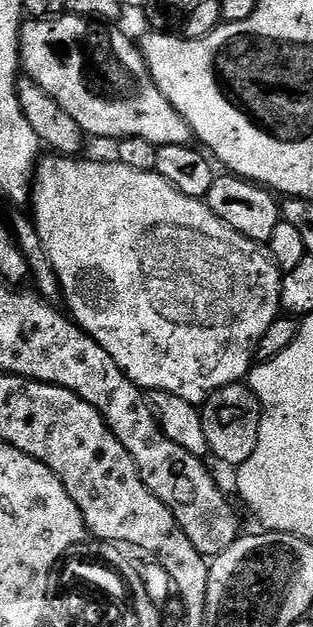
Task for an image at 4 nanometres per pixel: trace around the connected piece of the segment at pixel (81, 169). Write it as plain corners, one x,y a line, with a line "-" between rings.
45,155
36,165
30,197
30,219
36,226
38,238
50,258
54,274
57,275
67,311
71,319
92,336
94,342
98,342
98,346
102,346
102,350
106,350
106,354
114,358
114,362
118,362
118,366
137,386
153,393
178,394
178,398
186,398
186,402
203,405
218,389
243,381
249,375
256,360
256,347
258,342
262,342
262,334
266,334
276,317
281,315
282,273
261,245
226,226
226,222
215,216
204,200
195,200
182,194
182,190
174,190
174,186
170,186
170,182
166,182
166,178
162,178
157,172
130,170
130,166
122,166
118,162
99,164
96,160
84,159

